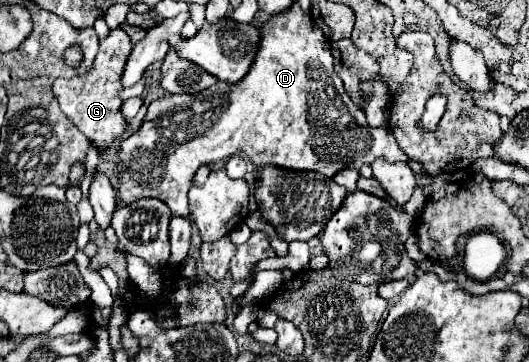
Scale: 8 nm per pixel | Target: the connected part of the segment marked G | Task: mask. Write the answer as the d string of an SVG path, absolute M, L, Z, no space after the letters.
M114 29L106 39L100 41L100 51L92 65L92 71L74 79L56 79L52 87L62 113L68 119L72 119L72 123L94 143L94 147L98 147L98 151L106 151L128 129L128 121L120 111L124 103L120 99L122 91L120 79L130 53L132 53L130 37L126 35L124 29Z

